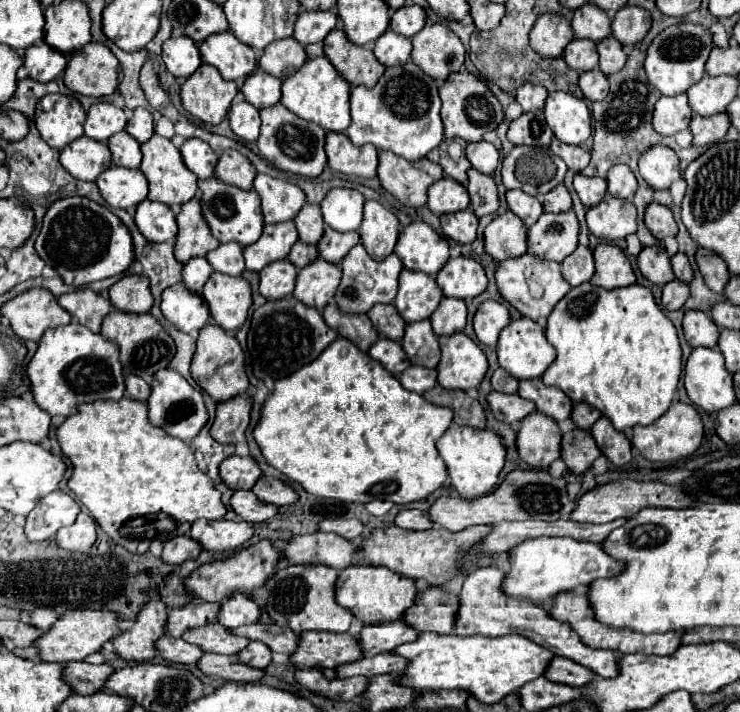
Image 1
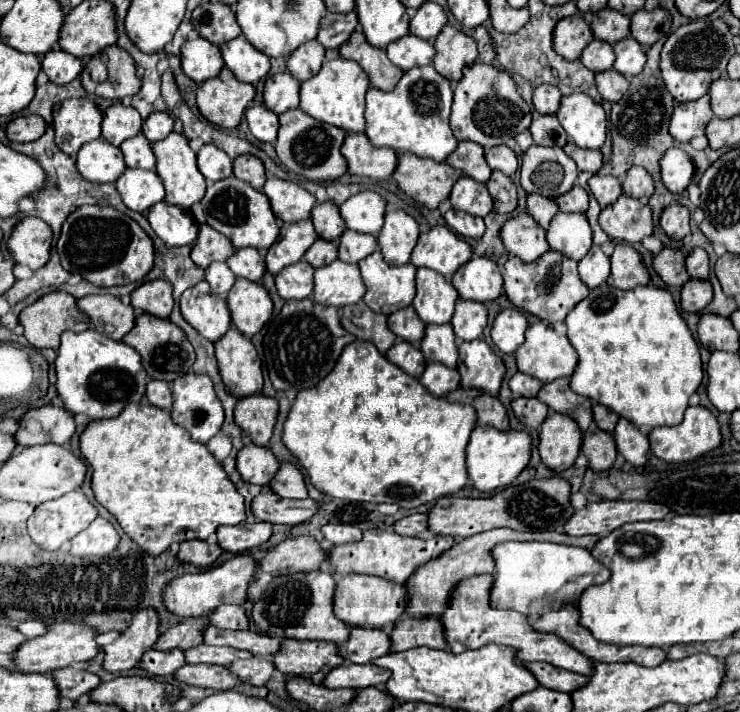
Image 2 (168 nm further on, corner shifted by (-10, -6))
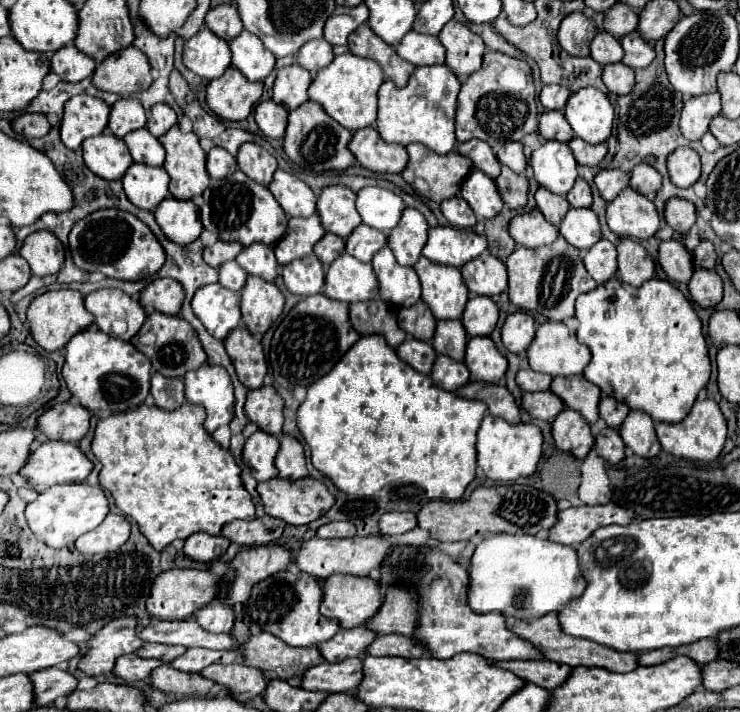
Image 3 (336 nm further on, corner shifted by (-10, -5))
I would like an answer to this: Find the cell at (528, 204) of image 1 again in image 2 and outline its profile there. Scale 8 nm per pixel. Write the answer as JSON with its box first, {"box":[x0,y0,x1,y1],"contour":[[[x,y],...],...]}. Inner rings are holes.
{"box":[526,195,558,227],"contour":[[[528,195],[526,199],[526,211],[536,219],[540,227],[548,227],[552,217],[558,213],[558,205],[554,199],[542,197],[542,195]]]}

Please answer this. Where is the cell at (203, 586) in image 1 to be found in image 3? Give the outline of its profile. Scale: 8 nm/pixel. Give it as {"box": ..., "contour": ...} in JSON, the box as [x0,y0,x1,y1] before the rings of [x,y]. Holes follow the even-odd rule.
{"box":[146,568,218,620],"contour":[[[174,568],[174,570],[166,570],[164,574],[160,574],[160,578],[156,578],[156,582],[152,582],[152,594],[148,596],[146,610],[152,618],[158,618],[158,620],[188,620],[198,608],[212,602],[216,594],[218,594],[216,574],[208,570]]]}

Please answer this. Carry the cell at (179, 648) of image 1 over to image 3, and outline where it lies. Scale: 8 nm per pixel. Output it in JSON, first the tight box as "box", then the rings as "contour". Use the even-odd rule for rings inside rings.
{"box":[112,654,164,682],"contour":[[[126,654],[126,656],[120,656],[116,660],[116,666],[112,670],[112,674],[124,682],[134,682],[134,680],[148,680],[150,672],[160,666],[164,662],[160,660],[146,660],[146,658],[140,658],[136,654]]]}

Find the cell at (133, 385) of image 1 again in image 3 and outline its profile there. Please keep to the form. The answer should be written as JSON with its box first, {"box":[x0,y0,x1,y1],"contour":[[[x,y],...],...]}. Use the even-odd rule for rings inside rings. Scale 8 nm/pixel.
{"box":[150,374,186,410],"contour":[[[152,374],[150,394],[154,396],[156,406],[160,406],[164,410],[176,410],[186,402],[184,382],[178,378],[164,378],[162,374]]]}

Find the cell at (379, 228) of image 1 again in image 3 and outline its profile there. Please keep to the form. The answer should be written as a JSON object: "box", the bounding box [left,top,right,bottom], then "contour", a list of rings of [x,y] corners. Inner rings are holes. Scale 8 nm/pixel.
{"box":[388,208,428,266],"contour":[[[406,208],[400,224],[390,232],[388,246],[402,266],[414,266],[428,240],[426,218],[416,208]]]}

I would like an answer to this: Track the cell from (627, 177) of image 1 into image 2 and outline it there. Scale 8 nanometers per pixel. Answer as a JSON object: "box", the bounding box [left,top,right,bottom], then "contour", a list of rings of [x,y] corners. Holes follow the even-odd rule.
{"box":[622,167,654,201],"contour":[[[630,167],[626,177],[624,177],[624,183],[622,183],[622,189],[626,195],[634,197],[634,199],[640,199],[640,201],[646,201],[650,199],[650,195],[654,193],[654,185],[652,185],[652,177],[650,173],[644,169],[644,167]]]}

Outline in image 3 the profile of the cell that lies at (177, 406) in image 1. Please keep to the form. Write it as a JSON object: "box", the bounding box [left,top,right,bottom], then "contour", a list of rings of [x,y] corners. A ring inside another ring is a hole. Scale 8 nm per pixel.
{"box":[184,364,234,434],"contour":[[[206,364],[184,376],[186,400],[206,408],[204,428],[212,434],[218,426],[230,424],[234,414],[234,386],[222,366]]]}

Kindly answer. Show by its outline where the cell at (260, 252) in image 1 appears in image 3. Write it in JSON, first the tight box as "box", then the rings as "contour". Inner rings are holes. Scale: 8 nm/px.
{"box":[274,214,326,266],"contour":[[[312,214],[308,218],[290,218],[286,236],[274,244],[278,264],[284,266],[296,258],[310,256],[316,242],[324,234],[326,234],[326,230],[324,230],[318,214]]]}

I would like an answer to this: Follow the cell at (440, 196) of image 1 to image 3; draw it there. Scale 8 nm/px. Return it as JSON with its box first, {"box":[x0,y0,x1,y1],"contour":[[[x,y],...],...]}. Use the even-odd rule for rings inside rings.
{"box":[462,170,504,218],"contour":[[[472,170],[462,184],[462,198],[470,204],[476,218],[494,218],[502,208],[504,202],[498,194],[496,180],[484,176],[480,170]]]}

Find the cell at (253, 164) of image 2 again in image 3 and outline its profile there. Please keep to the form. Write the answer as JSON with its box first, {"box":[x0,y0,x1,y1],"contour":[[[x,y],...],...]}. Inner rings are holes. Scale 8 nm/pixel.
{"box":[236,142,278,186],"contour":[[[244,142],[244,146],[240,146],[240,150],[238,150],[236,160],[238,160],[238,168],[248,178],[252,178],[264,186],[268,186],[272,182],[272,176],[278,168],[276,158],[254,142]]]}

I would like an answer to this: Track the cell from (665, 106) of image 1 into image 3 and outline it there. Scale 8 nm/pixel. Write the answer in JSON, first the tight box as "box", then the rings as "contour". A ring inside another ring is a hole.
{"box":[680,94,722,140],"contour":[[[704,94],[694,96],[684,102],[684,110],[680,116],[680,130],[688,140],[700,140],[702,134],[708,130],[710,120],[718,116],[722,110],[720,106],[720,94]]]}

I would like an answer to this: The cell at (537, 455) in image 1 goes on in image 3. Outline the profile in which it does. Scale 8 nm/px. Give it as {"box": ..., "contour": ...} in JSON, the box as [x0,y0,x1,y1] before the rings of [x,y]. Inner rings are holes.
{"box":[552,410,594,460],"contour":[[[562,410],[556,416],[552,424],[552,436],[558,450],[572,452],[580,460],[584,460],[594,446],[590,424],[574,410]]]}

